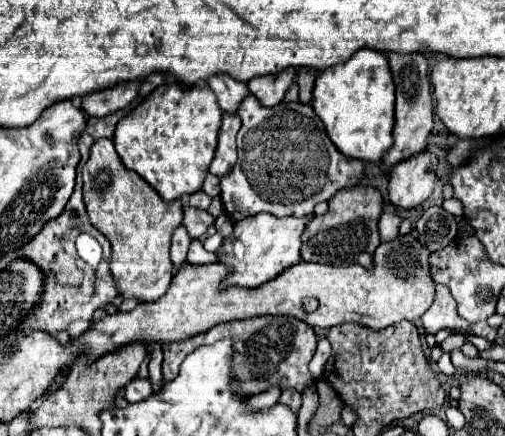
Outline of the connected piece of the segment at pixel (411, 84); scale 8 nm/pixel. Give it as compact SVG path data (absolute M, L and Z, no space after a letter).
M387 53L393 81L397 87L397 103L395 103L395 129L393 129L393 147L387 151L383 159L383 169L389 171L395 163L411 157L413 153L421 153L427 145L427 137L433 129L433 89L429 83L429 63L423 53Z

